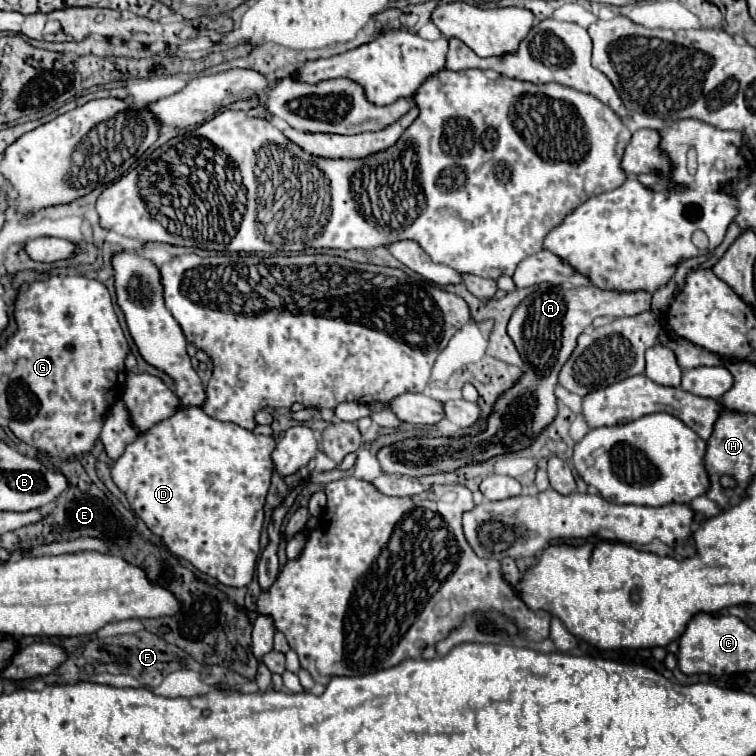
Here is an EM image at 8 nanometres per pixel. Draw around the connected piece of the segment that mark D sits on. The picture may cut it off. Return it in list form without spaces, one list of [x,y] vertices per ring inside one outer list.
[[[183,406],[129,444],[125,454],[113,464],[111,476],[137,516],[175,556],[225,586],[241,588],[251,582],[261,550],[259,536],[265,518],[265,496],[273,474],[273,448],[273,436],[257,436],[237,424],[207,416],[203,408]]]

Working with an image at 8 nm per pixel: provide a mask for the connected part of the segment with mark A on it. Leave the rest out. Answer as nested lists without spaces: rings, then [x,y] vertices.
[[[561,286],[537,288],[529,294],[513,312],[507,332],[515,342],[521,358],[525,360],[523,378],[517,386],[507,390],[497,404],[493,414],[487,418],[487,428],[479,436],[465,438],[411,438],[391,448],[381,448],[381,468],[385,472],[405,474],[419,478],[425,474],[437,474],[461,468],[465,464],[483,462],[491,456],[517,452],[533,444],[541,430],[553,422],[557,414],[557,398],[553,394],[559,370],[571,356],[577,346],[579,334],[591,326],[597,316],[635,316],[651,310],[651,296],[645,290],[637,292],[617,292],[617,290],[599,290],[597,286],[583,286],[565,290]]]

